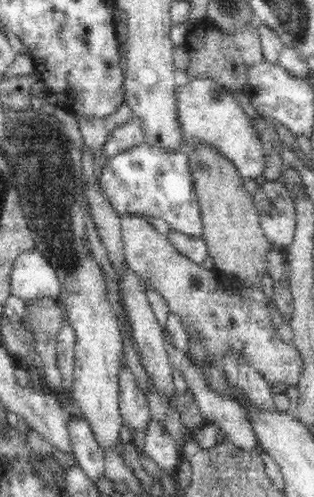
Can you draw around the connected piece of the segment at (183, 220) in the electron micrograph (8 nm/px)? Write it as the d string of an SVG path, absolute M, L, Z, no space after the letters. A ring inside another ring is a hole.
M143 138L115 154L97 172L97 189L122 217L137 215L164 220L175 232L197 237L201 232L200 205L189 154L179 146L151 144Z

